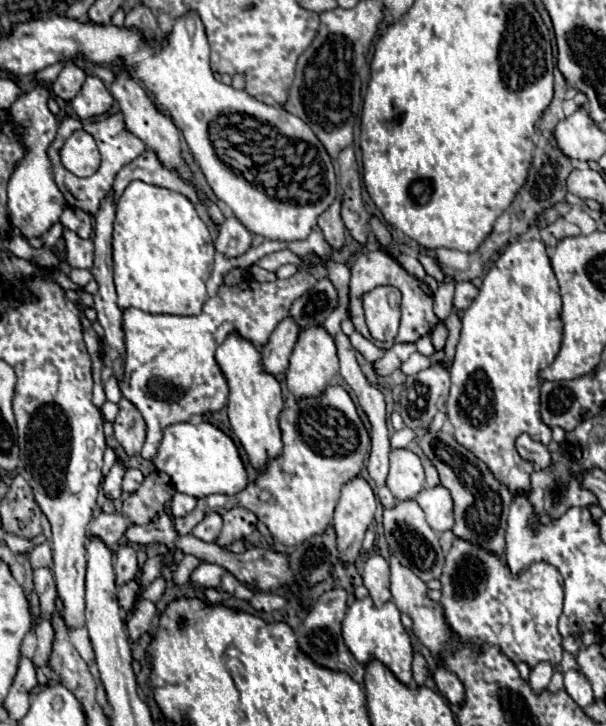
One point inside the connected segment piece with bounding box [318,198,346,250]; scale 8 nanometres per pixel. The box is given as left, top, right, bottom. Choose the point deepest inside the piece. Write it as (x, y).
(330, 223)

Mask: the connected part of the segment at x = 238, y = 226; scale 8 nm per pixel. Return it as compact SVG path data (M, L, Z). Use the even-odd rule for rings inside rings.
M234 216L226 218L220 228L220 236L216 240L216 250L226 254L228 258L240 256L250 248L252 234L242 226L242 222Z

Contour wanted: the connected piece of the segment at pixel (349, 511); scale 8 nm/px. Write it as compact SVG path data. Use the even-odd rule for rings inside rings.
M354 478L342 490L338 506L334 510L334 532L344 566L354 564L362 550L366 528L374 522L378 500L364 478Z

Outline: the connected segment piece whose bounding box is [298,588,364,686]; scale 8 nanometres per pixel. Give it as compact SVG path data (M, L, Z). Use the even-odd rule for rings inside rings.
M332 588L328 592L324 592L316 604L310 608L308 616L304 618L302 626L300 626L300 632L298 632L298 644L300 644L300 650L314 662L314 664L320 664L322 668L328 668L328 670L336 670L336 672L346 672L350 674L350 678L354 682L358 682L360 686L364 684L364 666L354 660L352 652L348 650L348 646L344 644L342 640L342 632L340 632L340 624L344 620L344 614L346 614L346 590L342 588Z

